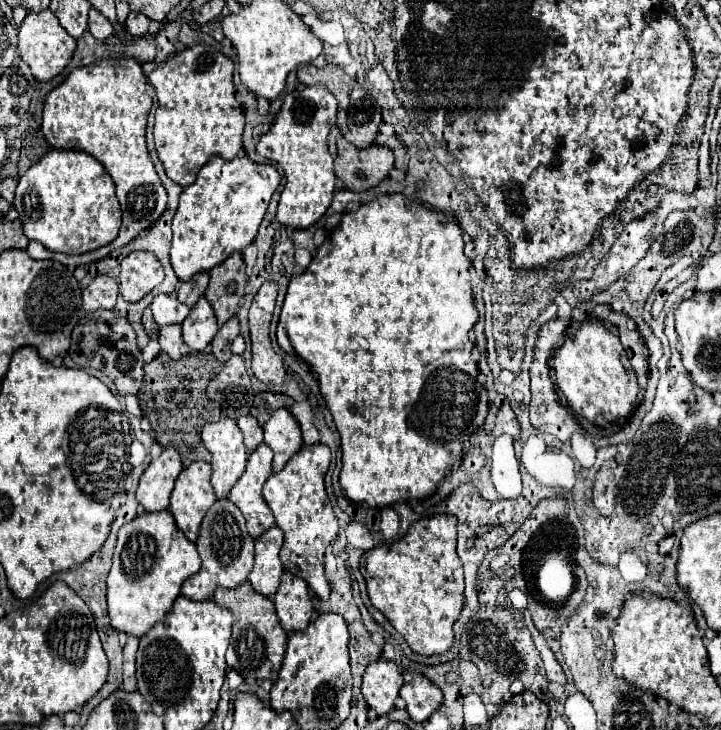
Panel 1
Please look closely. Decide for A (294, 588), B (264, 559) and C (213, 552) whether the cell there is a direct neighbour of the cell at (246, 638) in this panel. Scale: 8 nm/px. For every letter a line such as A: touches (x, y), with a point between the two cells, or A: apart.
A: touches (277, 616)
B: touches (258, 591)
C: touches (227, 587)

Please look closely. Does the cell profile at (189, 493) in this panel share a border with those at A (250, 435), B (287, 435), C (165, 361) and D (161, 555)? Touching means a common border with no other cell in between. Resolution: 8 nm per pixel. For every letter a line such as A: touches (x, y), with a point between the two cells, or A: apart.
A: apart
B: apart
C: touches (196, 460)
D: touches (179, 527)

